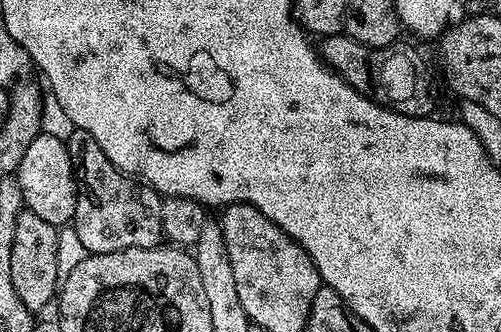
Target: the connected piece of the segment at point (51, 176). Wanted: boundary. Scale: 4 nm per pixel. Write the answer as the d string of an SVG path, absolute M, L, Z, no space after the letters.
M44 131L32 138L24 158L20 158L17 180L22 200L26 203L23 204L25 211L37 214L39 218L44 218L44 222L52 222L55 226L66 226L73 221L78 183L74 181L74 167L65 140L52 138L52 134Z

